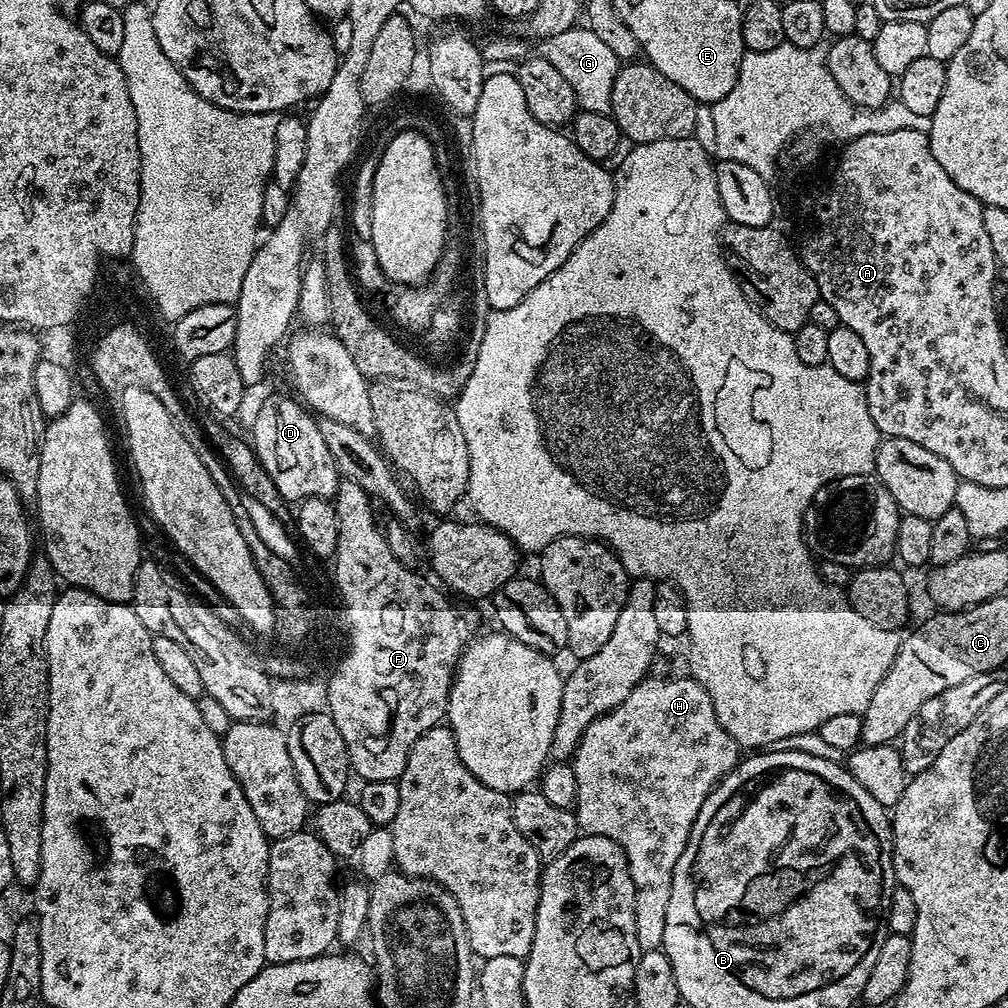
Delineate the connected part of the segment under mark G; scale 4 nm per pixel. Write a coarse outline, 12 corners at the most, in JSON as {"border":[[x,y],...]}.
{"border":[[577,26],[541,41],[581,111],[611,111],[620,61]]}

